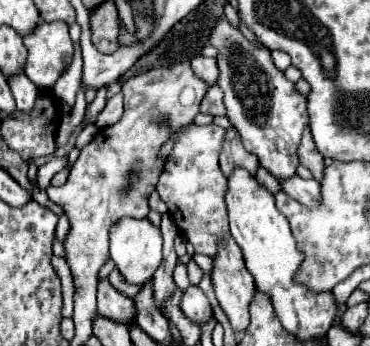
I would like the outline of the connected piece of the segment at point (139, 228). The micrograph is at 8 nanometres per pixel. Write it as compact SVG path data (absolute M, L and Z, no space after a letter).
M122 218L120 222L116 222L116 228L112 228L112 234L110 234L110 258L114 260L116 268L120 270L120 274L128 284L142 286L144 282L150 282L162 262L160 230L146 218L144 220Z

